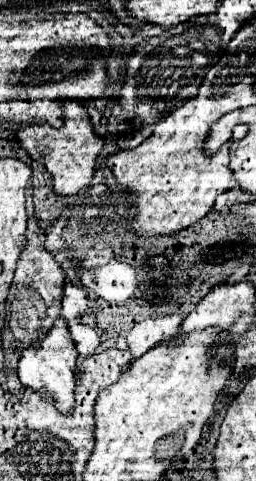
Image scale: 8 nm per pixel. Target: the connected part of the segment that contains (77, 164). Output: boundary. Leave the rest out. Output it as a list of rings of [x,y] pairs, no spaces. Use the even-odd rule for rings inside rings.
[[[65,100],[63,104],[63,116],[67,116],[63,128],[51,128],[51,126],[27,126],[29,132],[17,132],[19,140],[45,140],[47,138],[47,150],[31,150],[33,158],[41,162],[53,176],[53,190],[61,196],[73,196],[81,188],[91,184],[91,178],[95,176],[95,160],[97,154],[103,148],[103,140],[93,132],[91,118],[87,108],[81,102]]]

